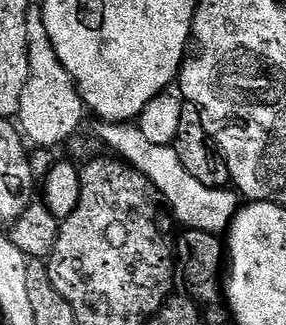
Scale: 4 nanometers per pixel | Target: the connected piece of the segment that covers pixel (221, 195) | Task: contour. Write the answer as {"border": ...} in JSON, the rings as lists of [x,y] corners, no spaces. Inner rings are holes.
{"border":[[[101,121],[95,130],[95,136],[102,141],[106,150],[137,166],[138,171],[153,184],[154,190],[169,204],[171,212],[177,216],[178,226],[186,229],[198,229],[218,235],[224,234],[233,222],[233,216],[239,208],[239,197],[232,188],[216,189],[191,179],[187,167],[179,159],[173,145],[156,145],[143,139],[143,131],[133,123],[114,123]]]}

